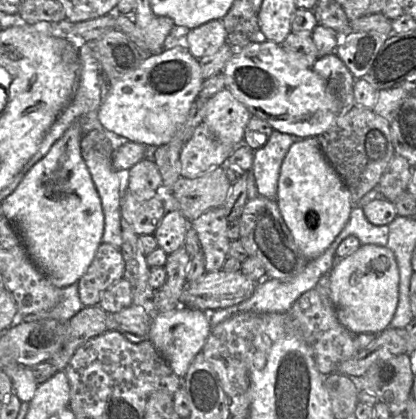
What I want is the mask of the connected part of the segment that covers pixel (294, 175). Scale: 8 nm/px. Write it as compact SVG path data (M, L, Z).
M316 137L303 138L290 147L281 166L276 201L296 245L308 261L331 245L352 210L350 192L324 156Z

